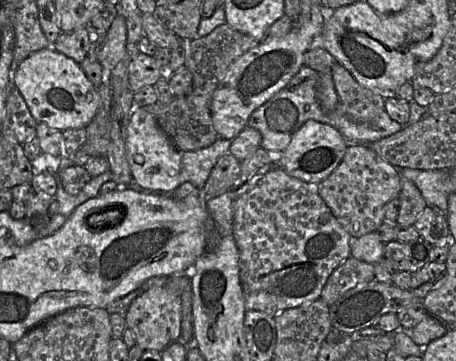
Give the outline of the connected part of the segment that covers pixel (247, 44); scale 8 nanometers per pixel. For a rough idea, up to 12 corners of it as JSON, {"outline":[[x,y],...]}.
{"outline":[[227,23],[189,42],[191,92],[156,103],[180,152],[220,138],[213,94],[229,66],[260,43]]}

